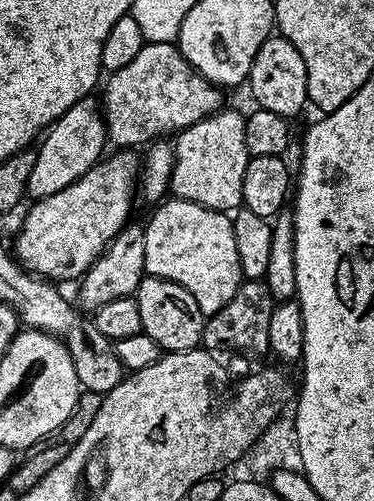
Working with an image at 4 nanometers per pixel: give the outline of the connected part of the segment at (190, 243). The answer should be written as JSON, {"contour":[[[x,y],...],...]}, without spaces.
{"contour":[[[176,199],[166,200],[154,209],[157,210],[153,218],[144,222],[146,274],[187,287],[195,295],[199,311],[206,315],[219,311],[233,298],[243,280],[232,220],[224,212]]]}

